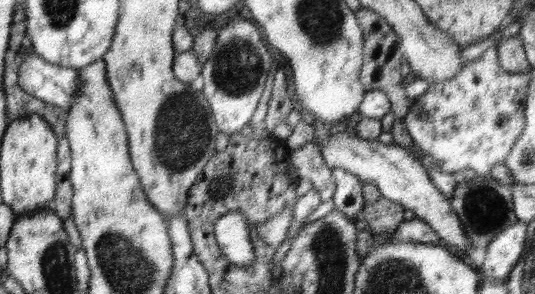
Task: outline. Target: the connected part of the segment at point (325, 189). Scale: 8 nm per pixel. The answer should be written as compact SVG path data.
M310 142L291 153L291 162L296 168L300 179L312 181L313 187L319 192L322 202L332 200L336 181L332 177L332 169L324 164L320 149Z

